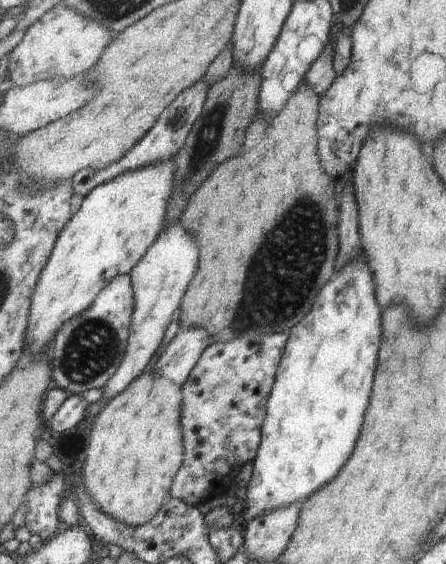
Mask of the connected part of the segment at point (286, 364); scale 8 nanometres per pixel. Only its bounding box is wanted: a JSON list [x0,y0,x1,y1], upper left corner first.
[241,255,383,522]

